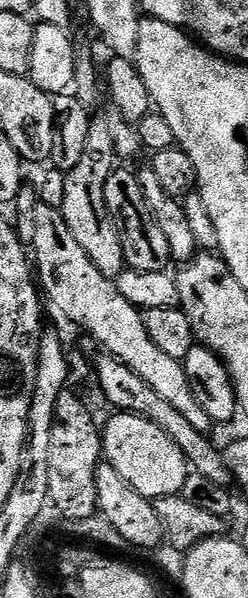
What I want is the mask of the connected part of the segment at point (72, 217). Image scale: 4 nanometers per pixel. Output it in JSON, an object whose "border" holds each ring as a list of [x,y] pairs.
{"border":[[[92,118],[89,141],[85,141],[85,153],[81,153],[81,161],[77,161],[77,165],[66,172],[65,201],[61,208],[65,225],[69,225],[69,233],[77,237],[77,245],[81,245],[85,253],[89,253],[89,261],[93,261],[93,265],[97,265],[97,269],[101,269],[105,277],[113,280],[118,280],[119,274],[127,267],[119,240],[119,229],[105,205],[105,181],[116,166],[117,152],[110,122],[106,118]]]}

